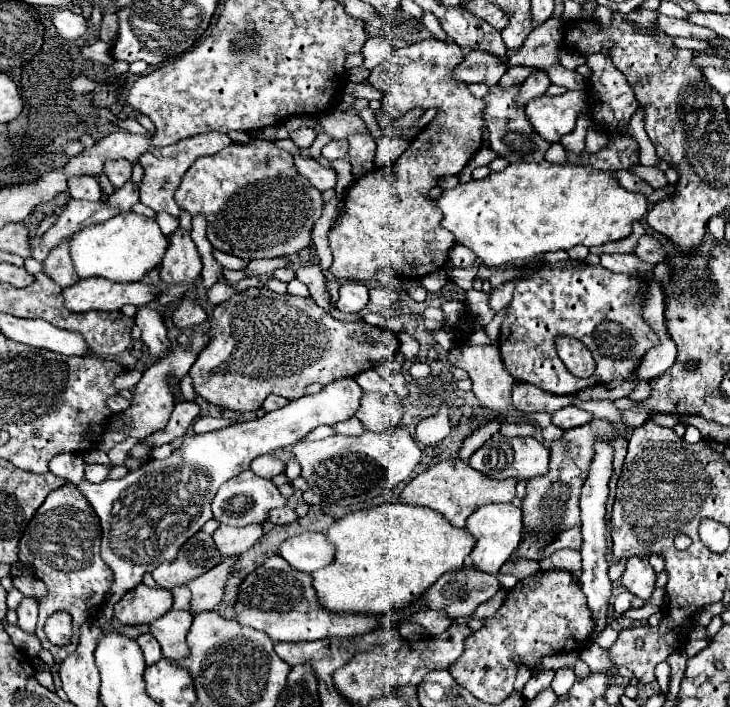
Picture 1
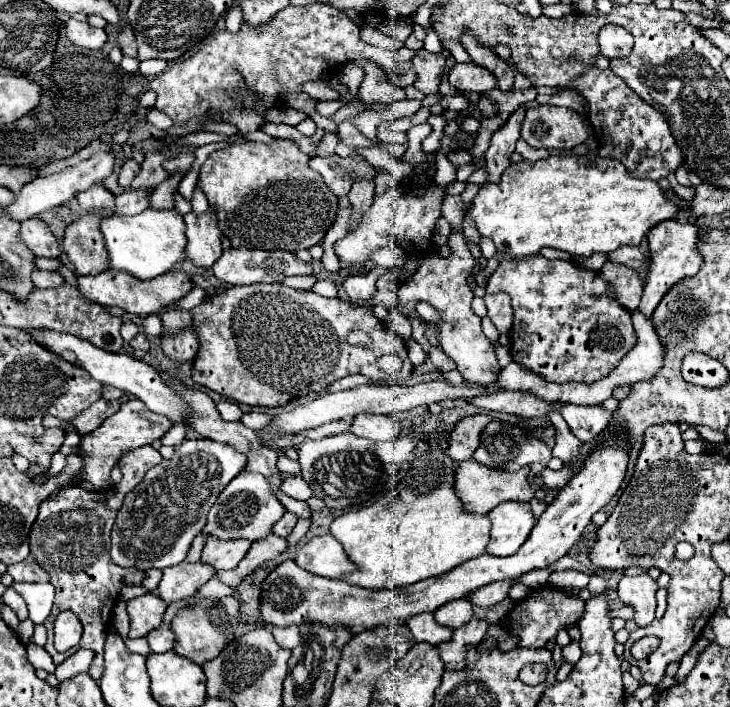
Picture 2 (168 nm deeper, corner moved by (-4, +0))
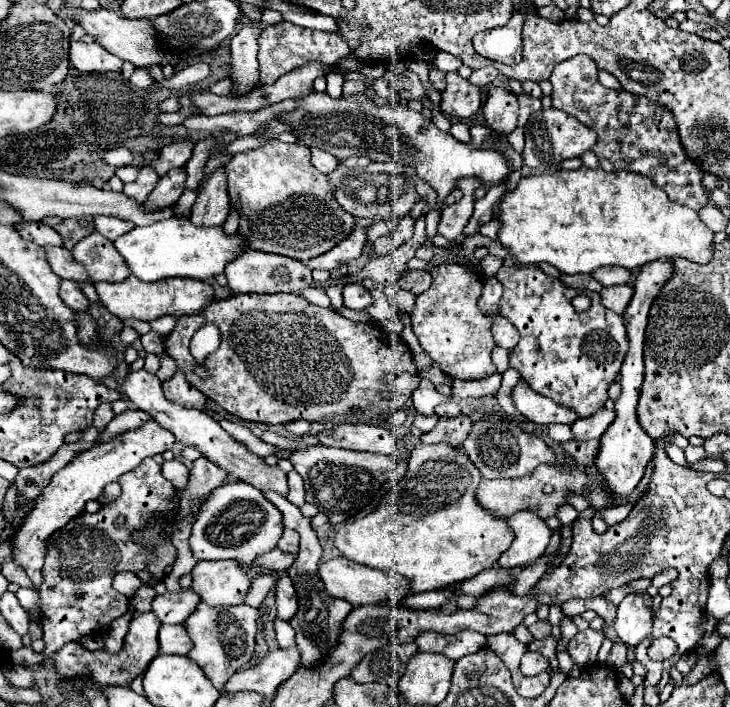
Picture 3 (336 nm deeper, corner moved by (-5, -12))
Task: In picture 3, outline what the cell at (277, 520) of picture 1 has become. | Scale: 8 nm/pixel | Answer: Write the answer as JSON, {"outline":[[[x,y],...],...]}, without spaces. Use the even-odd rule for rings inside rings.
{"outline":[[[285,528],[283,536],[279,538],[277,548],[283,550],[283,552],[289,552],[289,554],[297,554],[297,552],[299,552],[299,534],[297,534],[295,530]]]}

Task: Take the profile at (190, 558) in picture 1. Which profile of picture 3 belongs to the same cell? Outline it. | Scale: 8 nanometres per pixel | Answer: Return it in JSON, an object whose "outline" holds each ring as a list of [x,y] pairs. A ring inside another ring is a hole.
{"outline":[[[187,588],[187,590],[179,590],[177,594],[165,592],[161,596],[155,596],[151,604],[151,612],[163,624],[183,624],[183,620],[187,620],[187,616],[195,612],[197,604],[199,604],[199,596],[191,588]]]}

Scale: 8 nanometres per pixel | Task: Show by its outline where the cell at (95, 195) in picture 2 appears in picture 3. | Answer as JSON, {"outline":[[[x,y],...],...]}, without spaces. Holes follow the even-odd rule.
{"outline":[[[95,216],[93,220],[95,220],[95,230],[111,242],[115,242],[119,236],[123,236],[135,228],[135,224],[131,224],[131,222],[123,222],[119,218],[109,218],[109,216]]]}

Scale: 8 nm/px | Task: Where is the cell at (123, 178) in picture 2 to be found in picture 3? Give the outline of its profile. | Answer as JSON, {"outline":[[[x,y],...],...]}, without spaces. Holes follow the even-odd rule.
{"outline":[[[141,166],[137,180],[131,182],[131,184],[125,184],[123,194],[131,196],[139,204],[143,204],[147,200],[147,196],[153,192],[153,188],[155,188],[157,182],[159,182],[159,174],[151,166]]]}

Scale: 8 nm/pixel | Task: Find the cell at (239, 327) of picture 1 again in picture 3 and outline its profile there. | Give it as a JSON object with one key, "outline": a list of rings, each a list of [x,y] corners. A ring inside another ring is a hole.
{"outline":[[[237,294],[225,300],[213,300],[201,314],[177,318],[177,326],[165,336],[163,344],[165,352],[177,362],[177,368],[187,376],[191,386],[211,398],[225,412],[255,424],[285,424],[291,420],[305,420],[315,424],[347,420],[349,416],[357,422],[373,422],[373,418],[377,418],[387,408],[391,410],[403,406],[419,386],[417,368],[413,364],[409,346],[401,340],[401,336],[395,336],[375,324],[351,322],[331,308],[309,304],[299,294]],[[205,324],[219,326],[221,344],[205,358],[205,366],[213,376],[201,380],[193,374],[195,358],[189,352],[189,342],[191,336]],[[387,372],[397,376],[397,404],[377,398],[377,392],[385,388],[383,376]]]}

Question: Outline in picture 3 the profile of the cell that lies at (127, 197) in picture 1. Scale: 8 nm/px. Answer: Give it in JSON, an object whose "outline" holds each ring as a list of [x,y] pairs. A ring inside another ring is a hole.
{"outline":[[[179,140],[179,142],[173,142],[169,146],[163,146],[159,150],[159,160],[155,160],[151,166],[157,170],[159,176],[165,176],[167,170],[179,168],[191,158],[193,146],[195,144],[191,140]]]}

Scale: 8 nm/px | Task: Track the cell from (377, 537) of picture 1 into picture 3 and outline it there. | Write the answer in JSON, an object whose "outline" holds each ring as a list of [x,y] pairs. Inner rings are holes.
{"outline":[[[417,444],[411,450],[405,478],[395,485],[402,487],[401,490],[395,488],[395,492],[387,496],[389,502],[381,502],[365,518],[339,528],[335,534],[335,546],[339,548],[341,556],[353,562],[405,574],[413,592],[429,592],[473,578],[481,570],[491,568],[513,540],[507,520],[493,516],[477,502],[475,490],[479,482],[481,472],[475,468],[475,464],[471,464],[465,452],[451,448],[449,444]]]}

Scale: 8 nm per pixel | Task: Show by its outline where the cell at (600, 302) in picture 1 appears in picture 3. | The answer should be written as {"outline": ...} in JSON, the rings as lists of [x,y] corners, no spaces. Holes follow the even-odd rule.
{"outline":[[[503,266],[497,272],[497,278],[503,284],[499,312],[521,334],[519,344],[509,354],[509,366],[515,368],[521,374],[521,378],[537,394],[551,398],[559,406],[573,408],[573,412],[577,412],[579,418],[587,418],[587,416],[595,414],[597,410],[601,410],[607,400],[607,388],[617,378],[619,368],[621,368],[623,358],[629,348],[623,318],[617,312],[603,308],[597,292],[589,292],[589,290],[579,292],[579,290],[567,288],[565,284],[561,284],[559,278],[551,278],[551,276],[543,274],[543,270],[539,266]],[[579,294],[585,294],[587,298],[591,298],[591,308],[585,312],[577,312],[571,306],[571,300]]]}

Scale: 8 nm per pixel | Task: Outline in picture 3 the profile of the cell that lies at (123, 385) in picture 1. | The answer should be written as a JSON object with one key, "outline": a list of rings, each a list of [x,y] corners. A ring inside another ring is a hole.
{"outline":[[[101,404],[95,410],[92,425],[101,431],[104,430],[107,424],[115,417],[112,410],[111,404]]]}

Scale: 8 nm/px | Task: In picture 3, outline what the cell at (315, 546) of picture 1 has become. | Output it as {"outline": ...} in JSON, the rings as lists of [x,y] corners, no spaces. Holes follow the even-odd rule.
{"outline":[[[343,556],[323,562],[319,566],[319,576],[325,584],[325,590],[331,596],[343,598],[343,600],[351,602],[355,608],[363,606],[363,604],[385,604],[385,602],[399,604],[399,600],[403,600],[403,596],[411,594],[411,592],[407,592],[407,580],[403,580],[403,576],[391,576],[391,572],[379,572],[379,570],[367,568],[363,564],[355,564]]]}

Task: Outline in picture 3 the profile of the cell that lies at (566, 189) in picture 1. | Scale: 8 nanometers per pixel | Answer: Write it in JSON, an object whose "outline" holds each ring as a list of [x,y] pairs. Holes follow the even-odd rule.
{"outline":[[[581,166],[579,170],[573,170],[573,172],[559,170],[559,172],[553,172],[553,174],[521,178],[517,188],[503,196],[499,220],[503,224],[501,230],[499,230],[499,242],[509,248],[509,254],[519,264],[541,264],[541,262],[547,262],[547,264],[553,264],[563,274],[591,274],[593,270],[597,270],[601,266],[623,266],[627,270],[635,270],[635,268],[639,268],[643,264],[649,264],[649,262],[655,262],[655,260],[661,260],[661,258],[667,258],[667,260],[687,258],[687,260],[697,262],[697,264],[707,264],[711,260],[711,256],[713,256],[713,232],[699,220],[699,214],[695,210],[669,200],[669,196],[661,188],[657,188],[651,178],[647,178],[643,174],[625,172],[625,170],[623,172],[603,172],[601,168]]]}

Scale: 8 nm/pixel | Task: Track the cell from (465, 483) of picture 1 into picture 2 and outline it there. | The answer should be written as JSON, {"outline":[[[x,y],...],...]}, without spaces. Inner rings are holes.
{"outline":[[[464,460],[458,464],[454,474],[454,492],[462,506],[468,508],[468,512],[474,514],[488,514],[492,508],[496,508],[500,502],[506,500],[524,500],[528,502],[534,496],[534,490],[528,486],[526,476],[530,474],[528,468],[522,468],[520,472],[502,472],[488,468],[484,464],[478,464],[476,460]]]}

